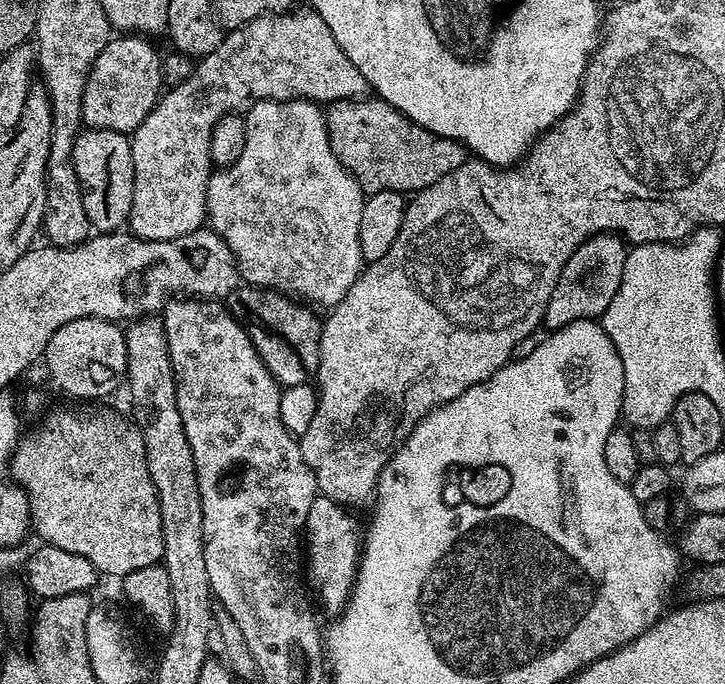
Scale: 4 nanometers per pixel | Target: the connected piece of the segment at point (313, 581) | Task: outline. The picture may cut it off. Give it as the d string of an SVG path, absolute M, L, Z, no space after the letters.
M317 495L314 502L310 502L310 514L306 514L306 522L302 533L303 543L306 545L306 580L311 591L320 595L320 604L331 614L343 612L348 596L356 581L356 567L360 565L362 551L362 528L356 525L349 509L343 504L336 504L330 498Z

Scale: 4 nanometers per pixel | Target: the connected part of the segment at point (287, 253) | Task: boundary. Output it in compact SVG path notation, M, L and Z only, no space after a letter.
M260 100L244 116L246 146L238 162L213 171L206 190L207 227L230 246L245 285L279 292L308 306L336 307L360 277L366 261L358 246L358 226L366 193L330 150L321 105L310 100Z

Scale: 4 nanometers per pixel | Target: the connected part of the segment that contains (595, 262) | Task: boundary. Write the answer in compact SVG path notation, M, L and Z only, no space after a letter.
M616 234L591 236L566 262L554 290L550 294L550 302L546 306L543 327L555 330L570 322L579 320L596 320L603 317L606 306L618 294L618 286L622 282L622 266L628 257L625 241Z

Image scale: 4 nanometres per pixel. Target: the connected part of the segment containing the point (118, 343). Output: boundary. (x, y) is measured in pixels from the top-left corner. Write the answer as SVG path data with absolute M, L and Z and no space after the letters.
M78 318L74 322L66 322L62 330L54 330L48 348L43 354L48 360L48 372L52 380L68 396L77 396L80 402L100 402L103 396L108 396L116 387L125 383L128 374L128 359L126 358L126 340L124 328L119 323L98 318Z

